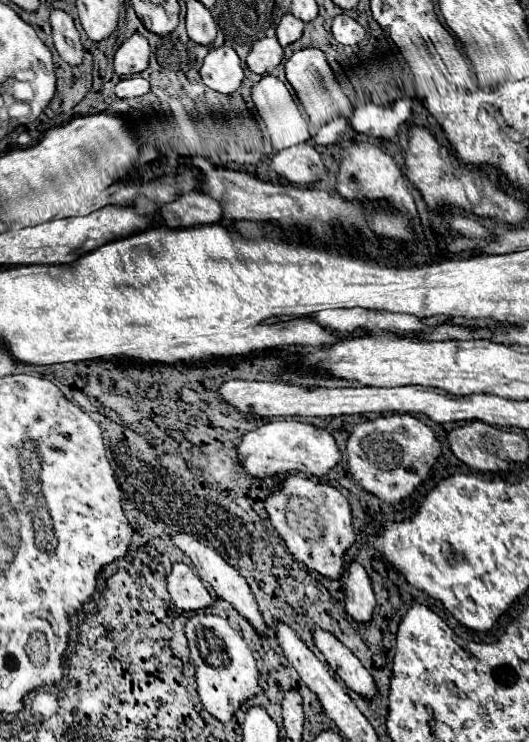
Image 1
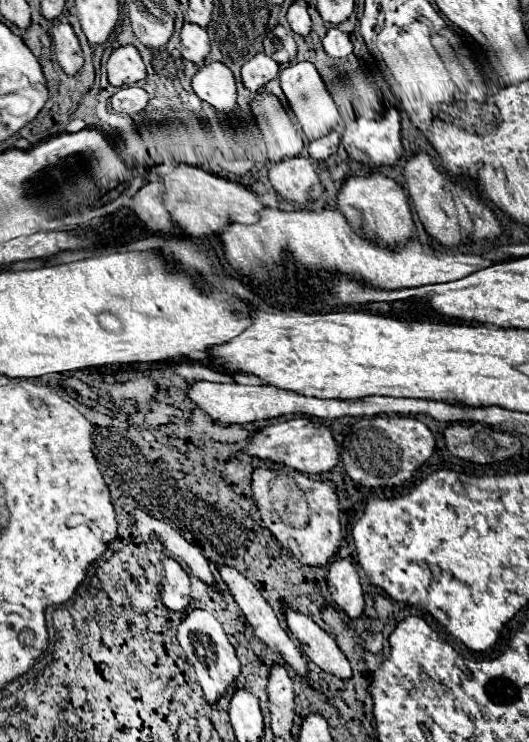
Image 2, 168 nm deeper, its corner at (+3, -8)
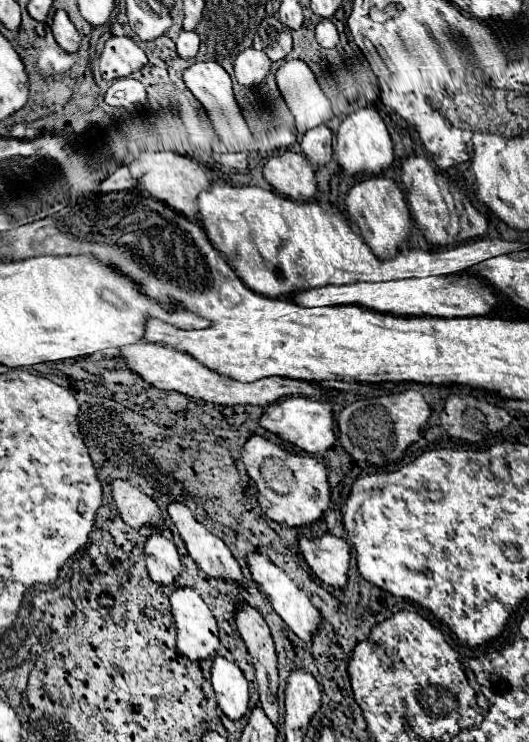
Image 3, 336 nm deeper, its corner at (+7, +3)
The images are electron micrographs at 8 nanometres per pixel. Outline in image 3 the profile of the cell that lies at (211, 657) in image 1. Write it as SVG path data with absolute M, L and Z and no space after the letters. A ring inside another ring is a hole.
M177 588L169 596L177 622L177 648L191 660L211 658L219 650L219 634L213 612L191 588Z

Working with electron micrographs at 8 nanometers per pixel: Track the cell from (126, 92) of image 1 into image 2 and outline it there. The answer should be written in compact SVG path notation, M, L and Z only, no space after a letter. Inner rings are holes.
M125 87L125 89L119 89L111 97L111 107L119 113L133 115L133 113L143 111L147 107L147 101L149 101L147 91L143 91L139 87Z

